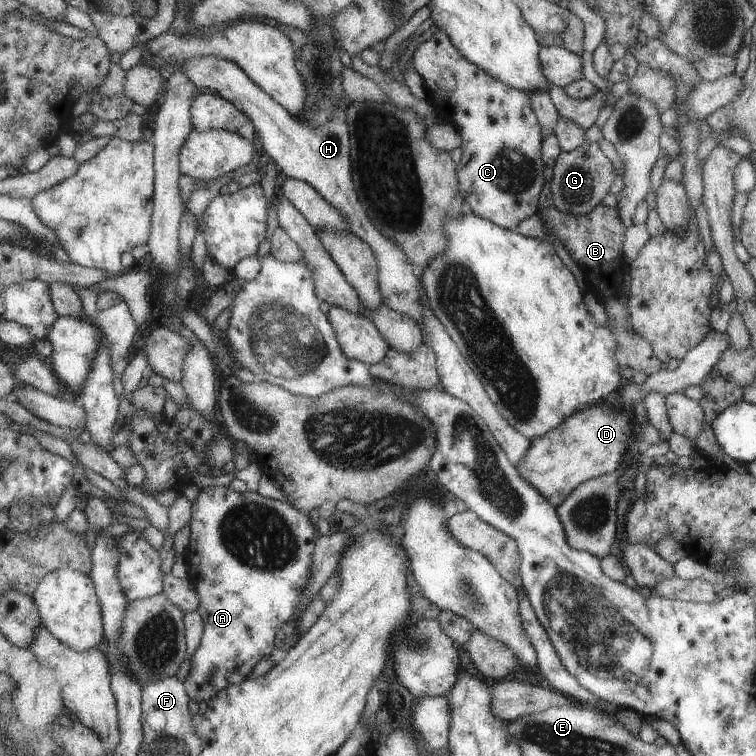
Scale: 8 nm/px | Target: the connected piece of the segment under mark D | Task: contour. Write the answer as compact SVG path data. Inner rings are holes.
M609 400L597 401L591 408L585 406L576 410L571 417L549 429L542 437L529 441L529 448L517 462L516 470L554 507L559 506L583 480L619 468L619 460L627 450L629 432L631 422L625 410L619 410Z

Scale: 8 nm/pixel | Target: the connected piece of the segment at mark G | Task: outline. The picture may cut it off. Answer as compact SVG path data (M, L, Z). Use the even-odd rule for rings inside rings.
M583 142L569 152L561 151L556 158L552 166L550 196L559 212L582 215L601 203L614 180L613 166L601 152L599 145L595 142Z

